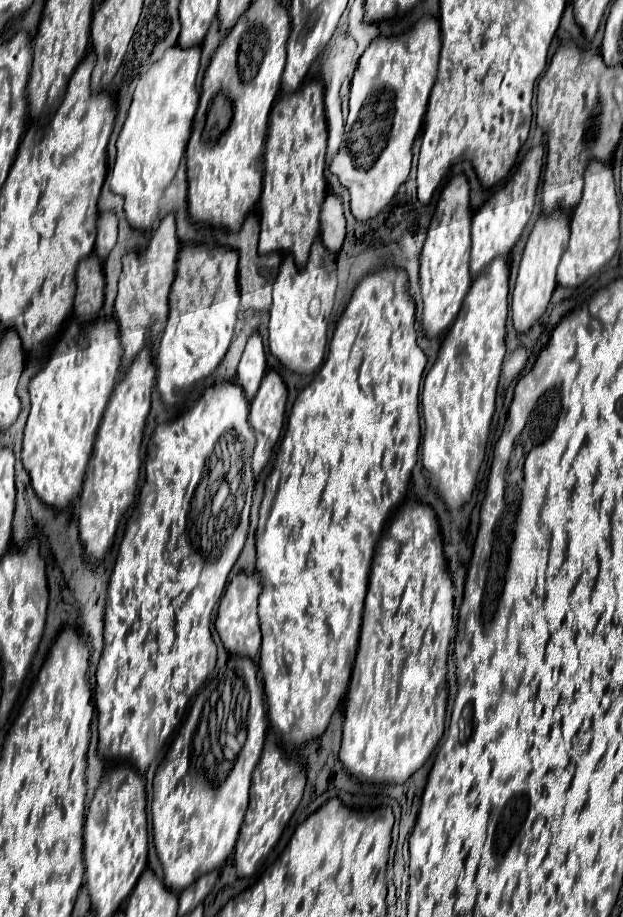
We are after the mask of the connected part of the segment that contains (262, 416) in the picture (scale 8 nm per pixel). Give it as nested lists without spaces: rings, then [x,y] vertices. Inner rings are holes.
[[[268,371],[256,397],[250,403],[250,425],[256,433],[256,449],[252,455],[252,471],[260,475],[272,457],[274,445],[280,439],[286,415],[286,383],[278,371]]]

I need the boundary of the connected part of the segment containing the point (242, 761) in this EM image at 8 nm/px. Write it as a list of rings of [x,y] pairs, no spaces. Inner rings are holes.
[[[250,659],[242,661],[242,677],[250,691],[248,709],[248,739],[234,763],[230,775],[218,785],[206,785],[192,773],[192,747],[190,743],[178,745],[168,751],[166,759],[154,775],[154,801],[152,801],[152,833],[154,847],[164,869],[164,883],[170,891],[180,893],[198,877],[220,869],[232,853],[244,813],[248,809],[252,771],[260,761],[266,735],[266,709],[264,695],[258,681],[258,669]]]

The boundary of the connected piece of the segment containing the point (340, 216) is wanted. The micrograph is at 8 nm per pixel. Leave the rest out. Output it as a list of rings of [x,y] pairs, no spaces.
[[[330,193],[326,197],[322,205],[322,213],[320,213],[320,231],[322,231],[324,247],[336,255],[346,237],[346,217],[344,217],[342,201],[338,195]]]

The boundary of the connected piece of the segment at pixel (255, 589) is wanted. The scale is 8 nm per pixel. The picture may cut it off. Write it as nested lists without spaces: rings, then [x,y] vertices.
[[[238,573],[232,577],[230,585],[226,587],[222,599],[220,599],[220,607],[218,607],[218,617],[216,617],[216,629],[224,641],[224,647],[230,655],[246,655],[250,659],[254,659],[260,651],[260,623],[258,623],[258,595],[262,591],[262,583],[260,577],[248,575],[248,573]]]

